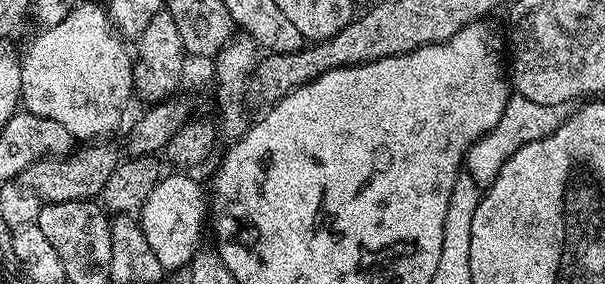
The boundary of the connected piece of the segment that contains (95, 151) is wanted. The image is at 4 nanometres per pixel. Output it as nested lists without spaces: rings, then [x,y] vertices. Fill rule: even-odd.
[[[87,143],[82,147],[76,148],[67,154],[66,157],[45,157],[43,160],[33,163],[26,171],[19,174],[18,184],[24,185],[27,189],[32,189],[37,194],[39,200],[52,205],[53,203],[73,203],[74,201],[89,201],[100,196],[105,183],[109,180],[114,169],[121,162],[121,155],[113,146],[107,145],[111,143]]]

